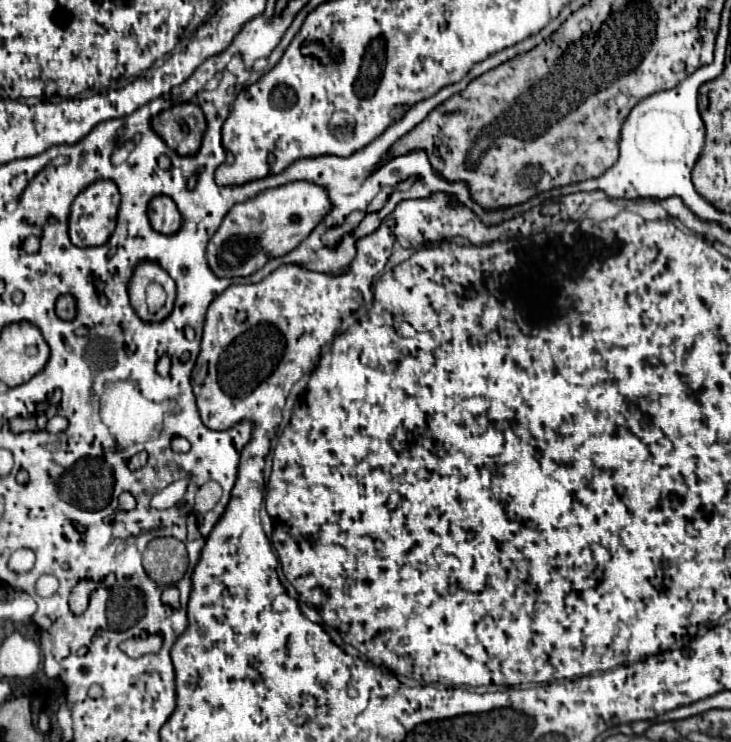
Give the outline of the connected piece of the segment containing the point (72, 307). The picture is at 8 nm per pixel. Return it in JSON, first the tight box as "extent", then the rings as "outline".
{"extent":[57,294,77,320],"outline":[[[65,294],[57,300],[57,316],[63,320],[73,320],[77,316],[77,302],[71,294]]]}

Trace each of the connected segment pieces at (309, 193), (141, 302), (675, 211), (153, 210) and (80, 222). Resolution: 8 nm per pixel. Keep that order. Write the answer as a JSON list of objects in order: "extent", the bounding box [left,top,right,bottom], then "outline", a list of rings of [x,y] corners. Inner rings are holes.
[{"extent":[207,180,331,276],"outline":[[[293,180],[283,186],[263,190],[255,198],[235,204],[227,212],[221,226],[209,240],[207,262],[217,276],[249,276],[263,268],[269,256],[285,256],[297,248],[329,214],[329,210],[331,202],[327,190],[307,180]]]},{"extent":[129,262,175,322],"outline":[[[141,262],[137,268],[135,268],[135,274],[129,282],[129,296],[131,296],[131,306],[133,310],[137,312],[137,316],[143,320],[143,322],[161,322],[165,320],[171,310],[173,310],[173,302],[175,302],[175,282],[171,280],[171,276],[155,262]],[[151,282],[157,282],[163,286],[163,290],[167,292],[167,304],[155,312],[155,314],[149,314],[147,310],[147,304],[145,304],[145,288],[151,284]]]},{"extent":[661,196,683,220],"outline":[[[669,196],[665,200],[661,200],[661,206],[667,210],[667,214],[671,214],[671,218],[679,218],[681,220],[681,212],[683,212],[683,200],[679,196]]]},{"extent":[149,196,181,234],"outline":[[[155,196],[149,204],[149,220],[155,232],[175,234],[181,228],[181,214],[169,196]]]},{"extent":[69,180,119,246],"outline":[[[99,180],[85,188],[71,206],[69,216],[69,238],[75,246],[101,246],[109,240],[115,230],[115,218],[119,210],[119,190],[111,180]]]}]

